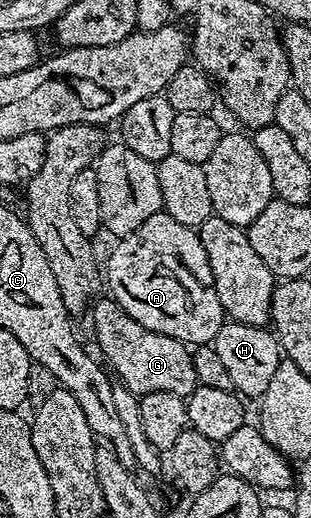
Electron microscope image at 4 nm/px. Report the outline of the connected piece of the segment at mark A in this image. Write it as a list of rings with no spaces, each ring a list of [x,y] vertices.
[[[159,212],[148,216],[136,232],[123,234],[115,242],[118,243],[111,248],[110,255],[104,258],[104,282],[109,297],[117,302],[119,308],[128,312],[136,324],[152,328],[152,332],[172,336],[195,347],[213,343],[216,332],[220,332],[222,327],[224,315],[220,296],[216,296],[216,284],[212,280],[212,264],[208,264],[208,252],[204,252],[197,229],[179,224],[172,220],[172,216]]]

